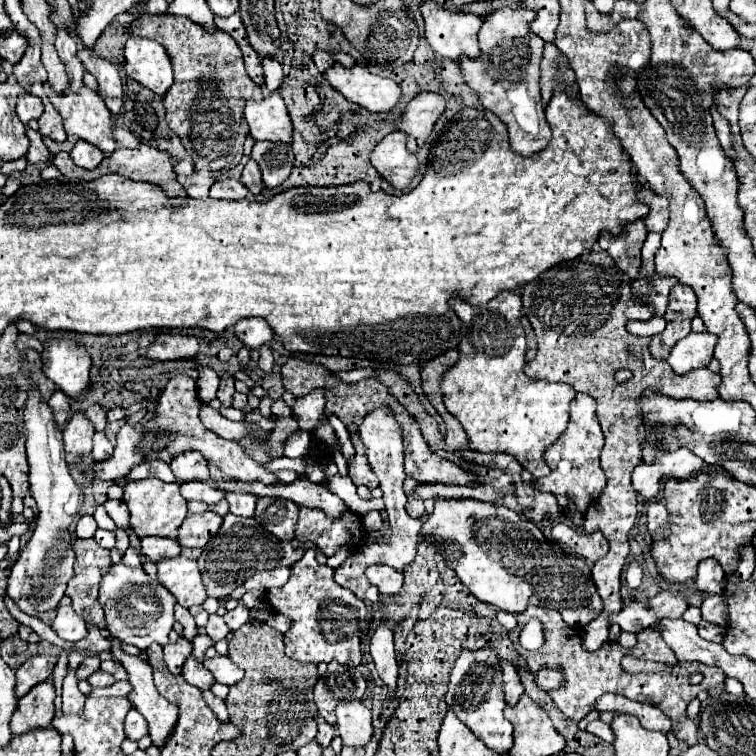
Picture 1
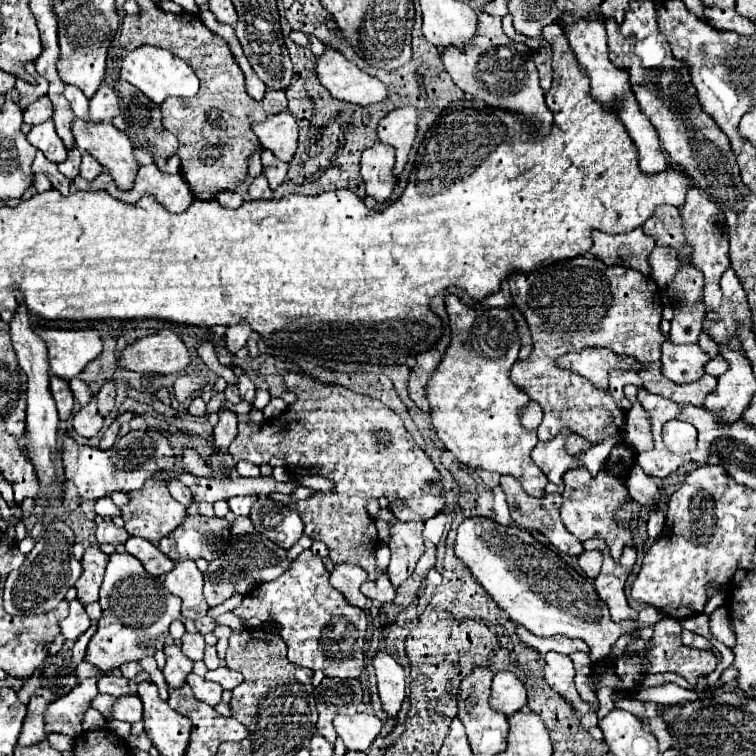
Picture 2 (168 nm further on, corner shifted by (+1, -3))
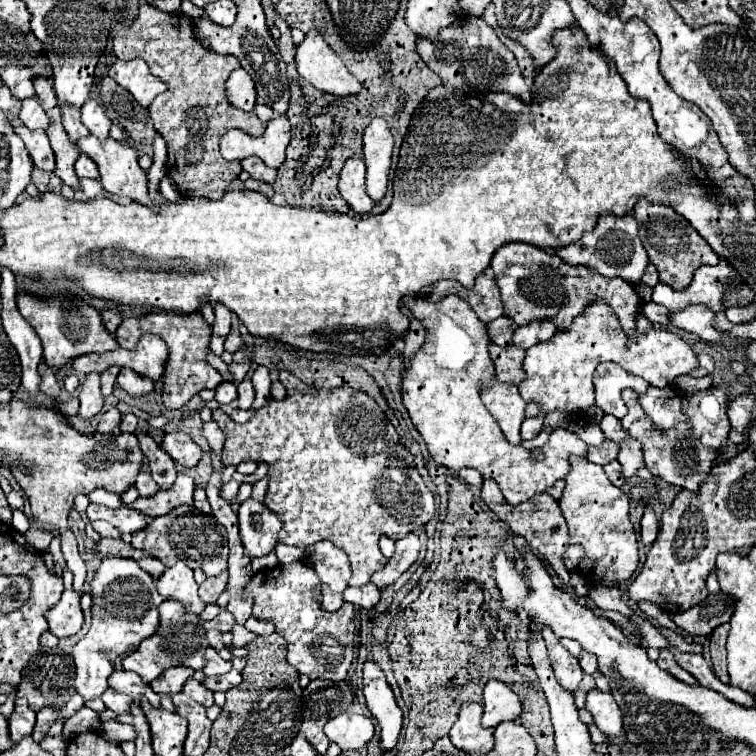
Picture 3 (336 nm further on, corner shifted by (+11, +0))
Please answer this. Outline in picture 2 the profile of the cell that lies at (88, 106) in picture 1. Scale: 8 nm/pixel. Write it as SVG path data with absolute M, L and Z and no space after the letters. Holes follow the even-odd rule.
M74 120L72 132L76 146L98 158L120 190L132 190L140 164L134 158L134 146L126 134L116 130L112 124L94 124L84 120Z

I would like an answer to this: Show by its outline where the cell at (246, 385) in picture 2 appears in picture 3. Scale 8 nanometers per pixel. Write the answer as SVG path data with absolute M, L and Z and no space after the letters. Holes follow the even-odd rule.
M220 383L216 387L216 401L222 405L222 403L230 403L238 397L238 391L236 391L236 385L234 383Z

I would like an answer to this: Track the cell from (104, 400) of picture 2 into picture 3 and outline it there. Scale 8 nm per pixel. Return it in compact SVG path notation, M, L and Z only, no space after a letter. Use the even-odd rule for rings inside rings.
M108 367L106 371L100 373L100 383L102 383L102 397L112 395L112 387L116 383L116 375L118 375L120 367Z

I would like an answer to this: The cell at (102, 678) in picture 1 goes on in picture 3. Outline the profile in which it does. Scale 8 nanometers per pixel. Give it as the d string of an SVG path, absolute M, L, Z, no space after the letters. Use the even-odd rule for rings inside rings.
M116 669L116 671L108 677L108 685L110 685L114 691L118 691L118 693L128 695L132 701L140 701L142 693L148 689L148 685L142 681L140 675L130 673L130 671L122 671L122 669Z

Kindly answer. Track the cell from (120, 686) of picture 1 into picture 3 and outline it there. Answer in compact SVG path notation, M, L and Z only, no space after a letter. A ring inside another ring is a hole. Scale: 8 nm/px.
M176 665L176 667L166 669L158 679L154 679L149 685L156 693L172 695L172 693L178 693L184 685L184 679L188 679L192 675L194 675L194 669L184 667L184 665Z

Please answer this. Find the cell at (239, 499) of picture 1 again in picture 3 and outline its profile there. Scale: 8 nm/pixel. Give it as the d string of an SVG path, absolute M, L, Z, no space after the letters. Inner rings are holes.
M236 481L224 483L224 485L222 485L222 491L220 491L222 499L228 501L228 503L234 503L234 501L236 501L236 495L238 495L238 487L240 487L240 485L238 485Z

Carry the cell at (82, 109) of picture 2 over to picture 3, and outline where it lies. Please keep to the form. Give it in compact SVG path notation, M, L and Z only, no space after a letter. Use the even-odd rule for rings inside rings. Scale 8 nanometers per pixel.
M60 101L60 111L62 111L64 129L68 131L68 135L70 135L70 139L72 139L74 143L76 143L78 137L88 135L88 129L86 129L86 127L82 125L82 121L80 121L80 109L78 109L78 107Z

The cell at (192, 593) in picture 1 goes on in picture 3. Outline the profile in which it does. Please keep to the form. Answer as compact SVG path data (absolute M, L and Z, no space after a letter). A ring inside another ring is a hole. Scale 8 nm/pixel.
M180 559L176 565L168 567L158 579L156 579L156 587L160 591L160 595L164 597L172 597L180 603L184 603L188 613L202 613L204 611L204 601L200 601L198 597L198 583L194 581L192 569Z

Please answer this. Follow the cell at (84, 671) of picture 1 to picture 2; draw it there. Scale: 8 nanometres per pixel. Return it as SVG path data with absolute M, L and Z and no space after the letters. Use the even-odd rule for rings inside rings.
M84 678L70 694L52 702L46 710L46 732L58 732L76 738L82 732L84 712L98 694L96 678Z

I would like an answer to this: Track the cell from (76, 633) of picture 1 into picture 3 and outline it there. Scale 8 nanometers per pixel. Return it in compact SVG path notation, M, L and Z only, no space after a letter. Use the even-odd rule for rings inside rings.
M64 591L62 599L48 611L46 615L50 631L56 637L70 637L76 635L82 627L82 609L80 609L80 595L76 591Z

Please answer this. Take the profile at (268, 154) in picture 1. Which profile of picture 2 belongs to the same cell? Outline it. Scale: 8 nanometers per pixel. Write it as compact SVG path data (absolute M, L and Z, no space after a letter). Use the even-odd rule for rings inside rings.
M262 150L262 174L268 178L268 184L272 190L276 190L284 178L286 178L286 172L288 172L288 164L278 160L270 150Z

